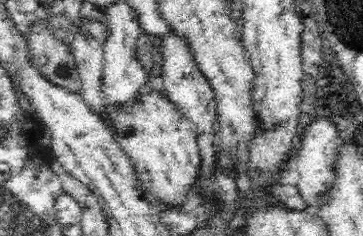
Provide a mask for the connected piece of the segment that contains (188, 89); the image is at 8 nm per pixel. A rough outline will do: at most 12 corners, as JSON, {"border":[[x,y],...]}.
{"border":[[171,30],[162,44],[167,98],[214,133],[215,90],[195,63],[187,38]]}

